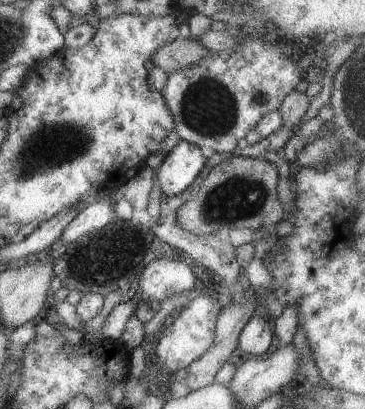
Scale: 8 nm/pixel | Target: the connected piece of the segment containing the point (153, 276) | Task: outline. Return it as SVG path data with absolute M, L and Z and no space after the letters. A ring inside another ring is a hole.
M153 260L141 274L137 294L139 302L157 300L161 303L175 294L191 290L197 282L191 266L181 260Z

